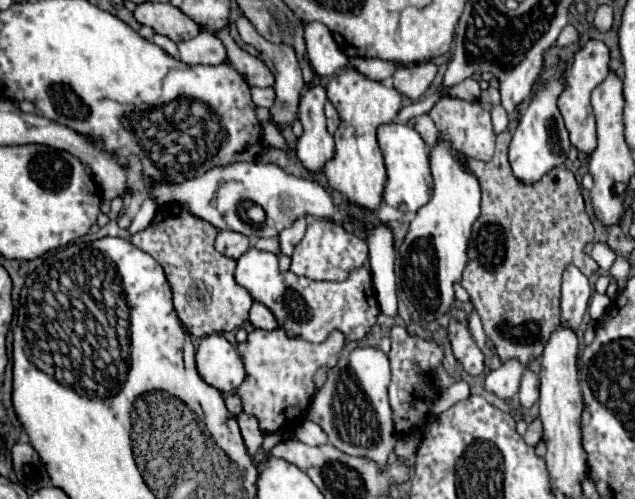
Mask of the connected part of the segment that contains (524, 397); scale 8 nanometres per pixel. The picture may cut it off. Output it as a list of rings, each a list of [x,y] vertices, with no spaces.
[[[525,370],[523,378],[521,378],[521,388],[519,388],[519,400],[523,404],[523,408],[531,408],[535,404],[535,400],[539,398],[539,378],[533,370]]]

